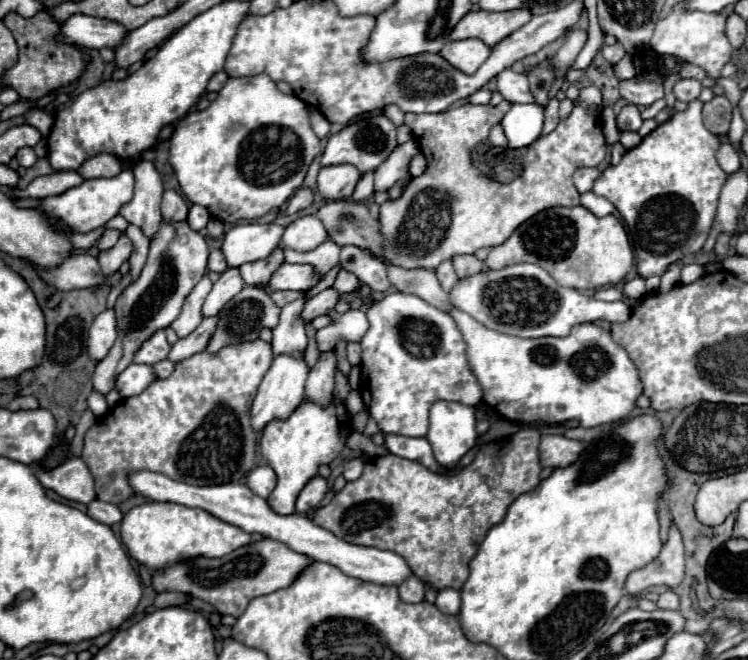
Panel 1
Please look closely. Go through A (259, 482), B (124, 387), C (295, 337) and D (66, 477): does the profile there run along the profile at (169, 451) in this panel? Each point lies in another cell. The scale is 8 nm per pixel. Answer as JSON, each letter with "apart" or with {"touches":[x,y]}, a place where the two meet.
{"A":{"touches":[251,469]},"B":{"touches":[141,391]},"C":{"touches":[272,349]},"D":{"touches":[91,475]}}

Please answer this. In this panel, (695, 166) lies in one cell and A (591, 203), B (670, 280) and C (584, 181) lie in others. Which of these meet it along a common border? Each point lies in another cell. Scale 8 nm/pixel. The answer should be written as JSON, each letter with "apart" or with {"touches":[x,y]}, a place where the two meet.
{"A":{"touches":[605,198]},"B":{"touches":[668,266]},"C":{"touches":[596,180]}}

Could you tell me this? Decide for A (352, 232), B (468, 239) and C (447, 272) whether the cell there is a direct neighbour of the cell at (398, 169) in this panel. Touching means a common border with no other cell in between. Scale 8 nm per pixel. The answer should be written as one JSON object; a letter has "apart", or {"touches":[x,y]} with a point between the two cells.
{"A":"apart","B":{"touches":[417,142]},"C":"apart"}

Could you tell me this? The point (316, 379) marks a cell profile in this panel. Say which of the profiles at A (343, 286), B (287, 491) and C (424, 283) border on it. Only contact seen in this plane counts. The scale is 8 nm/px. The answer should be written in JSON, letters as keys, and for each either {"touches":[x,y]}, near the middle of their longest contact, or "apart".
{"A":"apart","B":{"touches":[317,402]},"C":"apart"}

